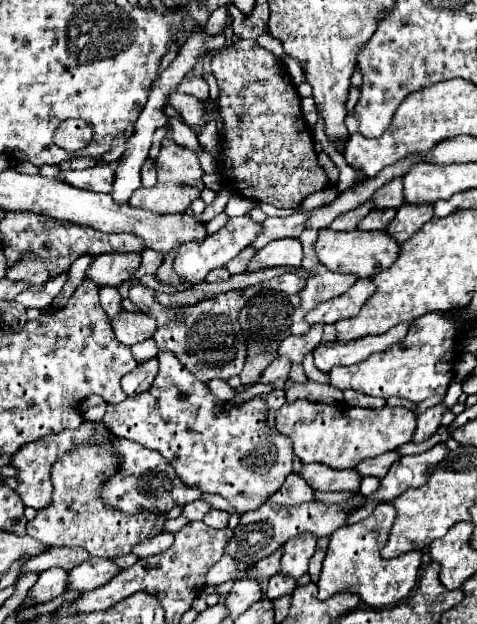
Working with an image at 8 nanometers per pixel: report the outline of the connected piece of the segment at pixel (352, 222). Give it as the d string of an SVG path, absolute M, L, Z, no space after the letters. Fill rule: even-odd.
M364 203L364 205L356 207L356 209L348 211L348 213L342 213L342 215L338 215L338 219L334 219L334 223L330 225L330 229L334 229L334 231L352 231L352 229L358 227L358 223L360 223L372 209L374 209L374 207L370 207L370 203Z

